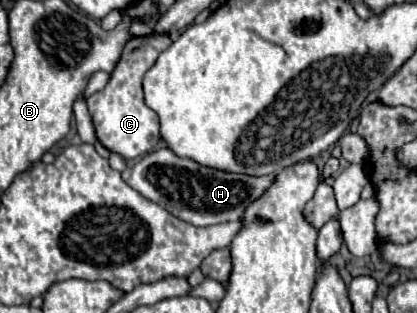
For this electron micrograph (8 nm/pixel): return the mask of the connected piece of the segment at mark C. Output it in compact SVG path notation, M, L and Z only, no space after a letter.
M143 35L143 37L133 37L125 43L125 49L121 53L121 59L111 73L109 83L105 89L93 93L87 97L87 107L93 117L93 127L97 133L97 139L101 141L103 147L107 147L113 153L119 153L123 159L137 159L151 151L161 135L159 135L159 119L153 109L149 109L143 101L143 89L141 81L145 71L157 61L159 53L165 51L171 45L169 35Z

